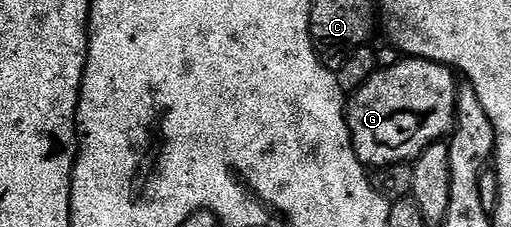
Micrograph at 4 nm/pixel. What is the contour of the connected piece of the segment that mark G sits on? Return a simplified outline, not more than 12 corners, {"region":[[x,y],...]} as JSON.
{"region":[[404,57],[346,105],[366,167],[415,162],[456,127],[458,77]]}

